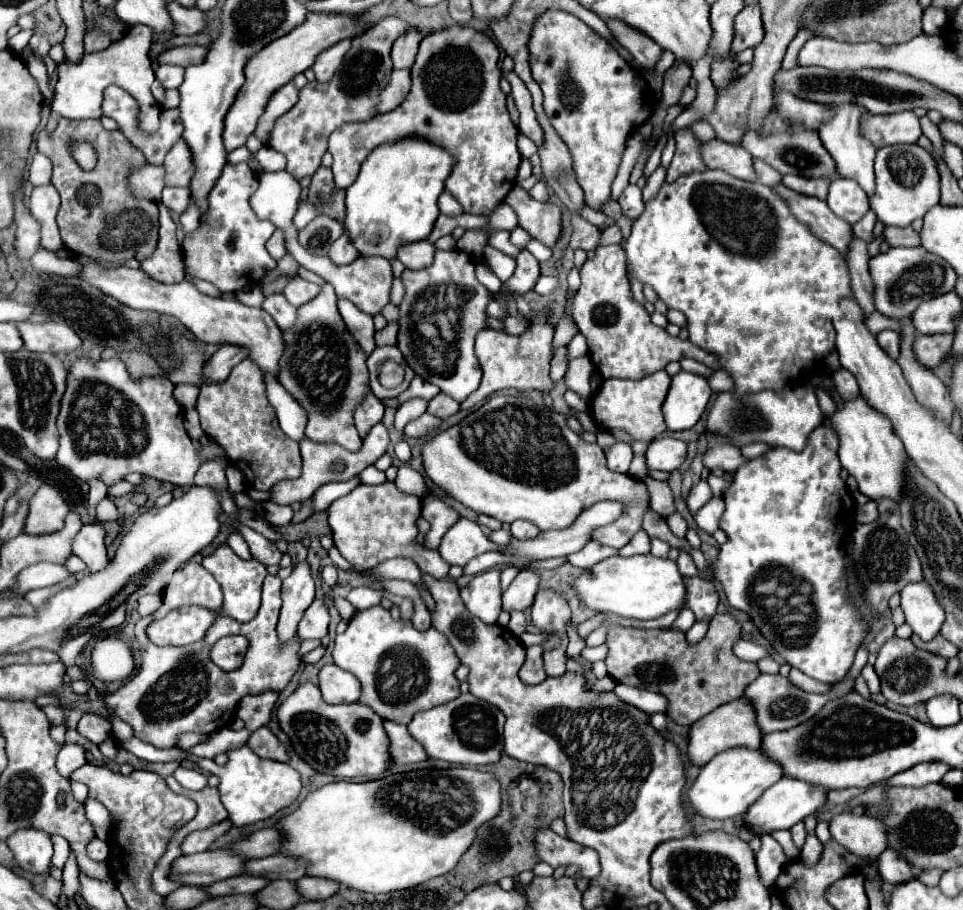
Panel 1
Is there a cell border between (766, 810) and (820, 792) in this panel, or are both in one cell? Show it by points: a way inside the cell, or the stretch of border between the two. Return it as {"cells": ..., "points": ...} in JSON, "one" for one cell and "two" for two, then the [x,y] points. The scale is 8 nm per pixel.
{"cells":"one","points":[[781,806],[802,803]]}

